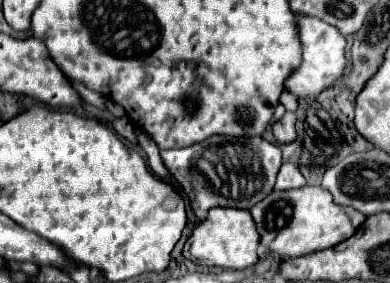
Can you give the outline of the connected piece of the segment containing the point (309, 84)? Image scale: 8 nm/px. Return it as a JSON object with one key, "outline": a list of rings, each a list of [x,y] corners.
{"outline":[[[297,16],[297,24],[299,24],[299,38],[303,44],[303,62],[291,74],[291,78],[287,78],[285,88],[297,98],[305,98],[305,96],[321,94],[321,90],[327,90],[329,86],[333,86],[337,78],[343,76],[347,66],[347,58],[345,58],[347,40],[343,34],[339,34],[339,30],[335,30],[335,26],[329,26],[327,22],[317,18]]]}

